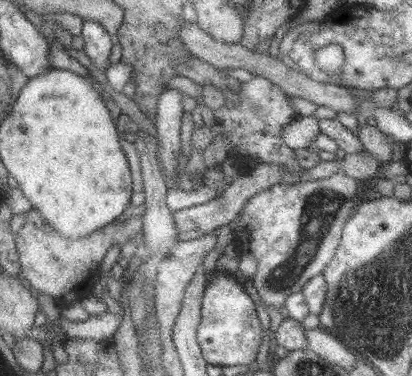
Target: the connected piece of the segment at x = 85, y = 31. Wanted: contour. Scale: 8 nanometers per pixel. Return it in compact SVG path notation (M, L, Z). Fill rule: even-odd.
M83 20L82 38L85 40L83 51L89 56L97 70L106 71L111 66L111 48L115 43L103 26L91 20Z

